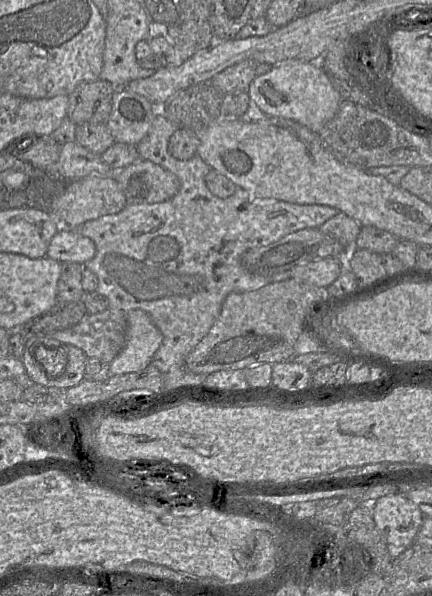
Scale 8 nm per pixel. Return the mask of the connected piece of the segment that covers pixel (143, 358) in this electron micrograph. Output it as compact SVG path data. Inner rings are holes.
M141 309L126 315L126 344L109 363L110 376L144 370L163 341L163 335L150 316Z

